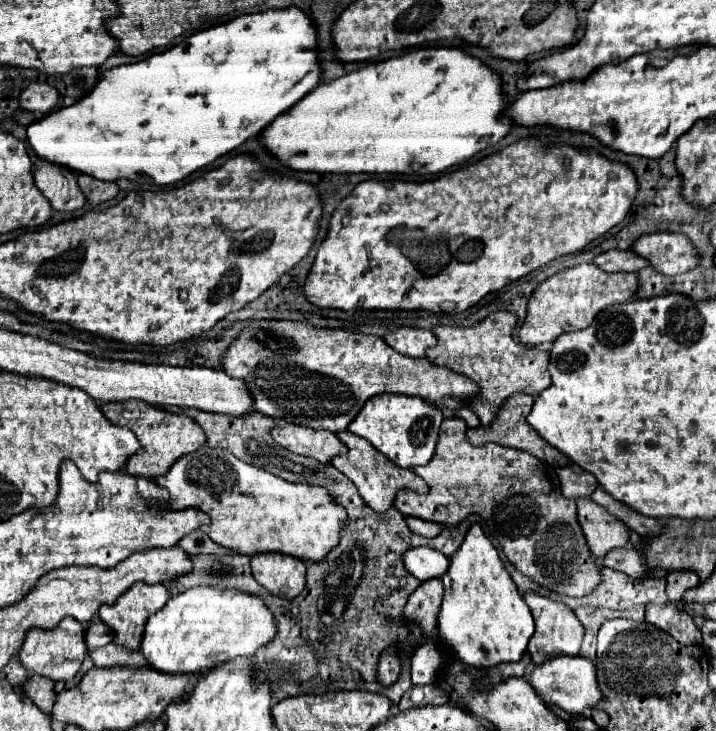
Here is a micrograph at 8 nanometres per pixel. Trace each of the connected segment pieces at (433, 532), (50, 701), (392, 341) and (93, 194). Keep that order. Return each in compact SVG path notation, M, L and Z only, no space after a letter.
M406 517L406 523L414 533L424 535L424 537L436 537L444 529L444 527L440 527L440 523L430 523L430 521L424 521L418 517Z
M40 675L28 677L28 681L22 685L20 693L30 699L36 707L40 707L44 713L52 711L54 705L54 683L50 679L44 679Z
M400 327L384 335L384 341L394 347L402 355L410 357L422 357L428 347L436 343L436 337L428 329L418 329L418 327Z
M78 175L78 183L80 183L80 189L84 191L88 203L92 203L92 205L104 203L118 195L118 183L114 183L114 181L100 181L90 175Z

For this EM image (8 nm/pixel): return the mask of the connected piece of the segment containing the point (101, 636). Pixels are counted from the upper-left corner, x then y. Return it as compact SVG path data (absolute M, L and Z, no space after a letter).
M92 623L92 625L86 627L86 645L88 645L88 649L108 645L108 643L112 643L112 639L114 639L114 631L104 623Z

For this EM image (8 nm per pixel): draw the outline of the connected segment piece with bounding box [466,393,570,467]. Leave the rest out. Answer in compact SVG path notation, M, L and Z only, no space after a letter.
M524 393L508 397L508 399L504 401L504 407L500 407L500 411L498 411L496 419L494 419L490 425L484 425L484 427L482 427L482 425L480 425L480 427L470 427L470 429L466 431L468 441L470 441L472 445L502 443L504 447L524 449L524 451L528 451L528 453L536 455L540 461L548 463L550 467L564 467L564 465L568 465L568 463L570 463L570 459L568 459L562 451L558 451L558 449L554 449L552 445L544 443L544 439L542 439L542 437L540 437L540 435L538 435L538 433L528 425L526 417L528 417L528 413L530 413L530 409L532 409L532 403L534 403L532 395L524 395Z

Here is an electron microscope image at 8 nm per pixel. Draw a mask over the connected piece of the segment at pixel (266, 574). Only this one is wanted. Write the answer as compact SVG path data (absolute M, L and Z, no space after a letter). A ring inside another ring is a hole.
M258 553L252 557L252 575L272 595L294 599L304 591L306 563L284 553Z

